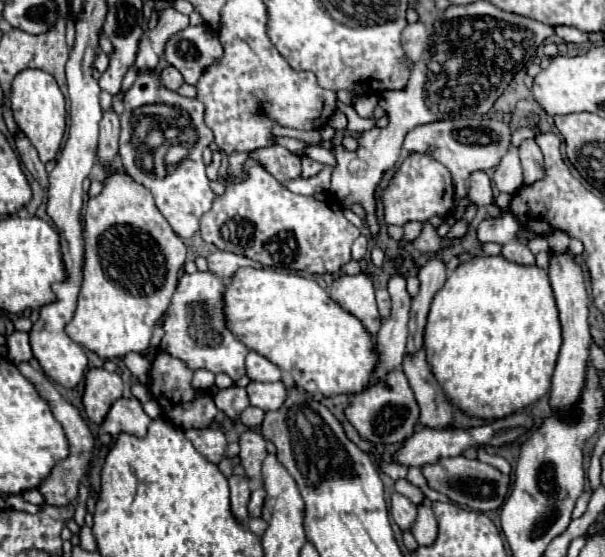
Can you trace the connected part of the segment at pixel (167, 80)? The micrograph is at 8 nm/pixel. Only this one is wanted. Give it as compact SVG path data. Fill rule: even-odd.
M167 66L167 68L163 68L161 70L161 74L159 74L159 78L161 78L161 84L165 86L165 88L169 88L169 90L177 90L185 80L183 80L183 76L179 74L179 70L177 68L173 68L173 66Z

